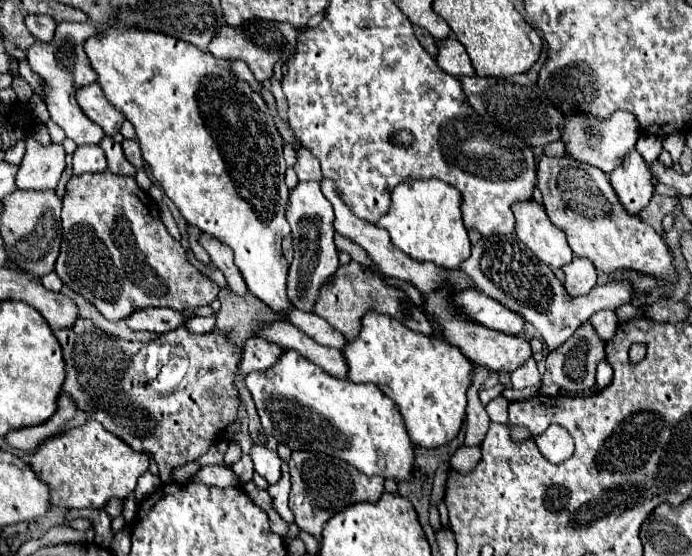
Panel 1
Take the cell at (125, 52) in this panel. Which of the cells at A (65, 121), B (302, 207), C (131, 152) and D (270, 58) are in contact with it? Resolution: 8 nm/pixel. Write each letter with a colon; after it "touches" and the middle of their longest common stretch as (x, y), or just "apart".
A: touches (88, 56)
B: touches (285, 213)
C: touches (140, 149)
D: touches (216, 56)

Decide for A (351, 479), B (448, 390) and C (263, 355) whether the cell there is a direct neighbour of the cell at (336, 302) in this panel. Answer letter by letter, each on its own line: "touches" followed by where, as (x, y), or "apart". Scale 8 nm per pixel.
A: apart
B: touches (390, 317)
C: apart

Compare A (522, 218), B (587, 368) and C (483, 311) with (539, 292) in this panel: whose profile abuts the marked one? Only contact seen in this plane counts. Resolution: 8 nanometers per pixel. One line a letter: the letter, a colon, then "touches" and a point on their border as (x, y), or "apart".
A: touches (530, 250)
B: touches (570, 336)
C: touches (500, 303)

